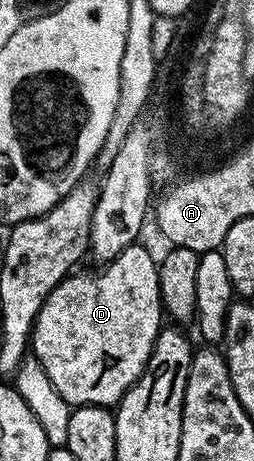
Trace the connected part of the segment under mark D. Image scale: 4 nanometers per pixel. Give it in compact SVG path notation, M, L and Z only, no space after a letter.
M133 244L103 267L101 274L73 272L50 292L42 304L32 328L30 350L46 368L54 388L62 392L68 405L115 407L120 397L138 380L148 365L154 340L162 329L162 303L160 301L160 271L157 259L148 255L141 244Z

